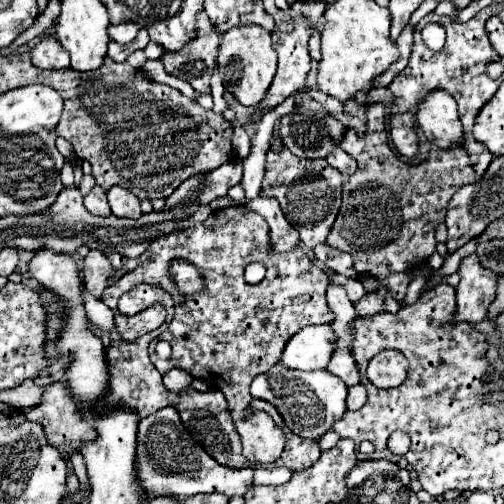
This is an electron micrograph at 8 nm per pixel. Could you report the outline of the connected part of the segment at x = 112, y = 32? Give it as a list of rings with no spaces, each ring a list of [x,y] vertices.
[[[133,22],[119,24],[119,26],[109,26],[109,38],[115,40],[115,42],[119,42],[121,46],[131,44],[135,40],[137,32],[139,32],[139,26],[133,24]]]

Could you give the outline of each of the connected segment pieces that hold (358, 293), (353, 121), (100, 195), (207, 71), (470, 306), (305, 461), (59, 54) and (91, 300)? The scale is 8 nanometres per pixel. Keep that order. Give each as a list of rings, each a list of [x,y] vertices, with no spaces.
[[[333,274],[329,276],[329,284],[341,284],[349,296],[351,302],[357,302],[365,296],[365,288],[359,280],[351,280],[351,278],[345,278],[345,276],[339,276],[339,274]]]
[[[301,88],[299,92],[305,92],[309,98],[321,102],[325,106],[325,110],[337,118],[343,126],[347,128],[357,128],[357,132],[361,134],[365,128],[365,112],[363,112],[363,106],[357,104],[355,100],[347,100],[345,104],[339,104],[339,100],[335,98],[329,98],[327,94],[321,94],[321,90],[315,90],[315,88]]]
[[[93,186],[91,192],[85,196],[85,208],[97,216],[109,216],[111,214],[111,208],[109,208],[107,198],[105,198],[105,190],[101,186]]]
[[[205,10],[197,14],[197,20],[197,36],[189,40],[189,44],[185,44],[181,52],[163,52],[161,64],[165,66],[167,74],[189,82],[201,94],[209,94],[209,82],[215,72],[215,58],[217,48],[221,44],[221,32],[213,28]]]
[[[471,254],[461,260],[459,276],[461,282],[457,286],[457,310],[453,314],[453,322],[483,322],[487,308],[495,298],[497,274],[483,268],[477,254]]]
[[[275,408],[273,418],[275,418],[275,424],[285,432],[285,438],[287,438],[287,446],[285,446],[281,458],[275,462],[275,466],[287,466],[293,472],[301,472],[305,468],[311,468],[317,462],[317,458],[321,456],[319,442],[295,436],[289,428],[285,428],[285,422],[281,420],[281,414],[277,412],[277,408]]]
[[[45,36],[35,48],[31,48],[31,60],[37,68],[47,70],[69,68],[69,54],[53,36]]]
[[[89,292],[83,294],[85,300],[85,310],[89,320],[101,330],[101,332],[113,332],[115,330],[115,320],[113,320],[113,310],[109,310],[101,300],[91,296]]]

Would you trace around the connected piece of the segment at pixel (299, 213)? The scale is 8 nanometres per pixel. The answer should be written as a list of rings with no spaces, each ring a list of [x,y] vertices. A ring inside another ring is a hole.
[[[285,146],[279,152],[275,152],[275,150],[267,152],[265,180],[261,186],[261,194],[273,196],[279,200],[285,218],[299,232],[299,238],[307,248],[315,248],[317,244],[325,242],[325,238],[335,222],[335,216],[339,212],[343,182],[333,182],[331,180],[333,176],[335,176],[333,168],[329,168],[327,160],[323,160],[323,158],[319,158],[319,160],[305,158],[303,160],[303,158],[297,158],[295,154],[291,154]],[[311,162],[313,162],[313,168],[311,168]],[[313,182],[319,182],[319,186],[317,186],[319,190],[309,190],[309,184],[313,184]],[[299,186],[303,190],[297,190]],[[321,188],[325,188],[325,190],[321,190]]]

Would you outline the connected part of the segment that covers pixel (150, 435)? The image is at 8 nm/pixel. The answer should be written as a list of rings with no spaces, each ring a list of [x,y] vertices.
[[[165,406],[151,416],[139,420],[137,432],[137,470],[141,486],[149,498],[153,496],[193,496],[193,494],[211,494],[219,492],[225,496],[243,496],[253,484],[251,468],[227,468],[217,464],[207,452],[193,440],[193,436],[181,424],[179,412],[173,406]]]

